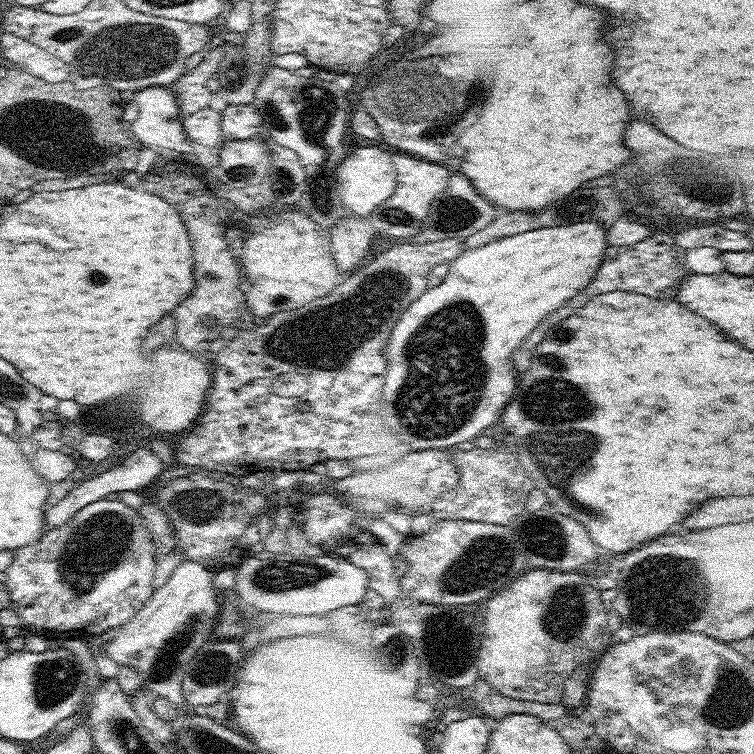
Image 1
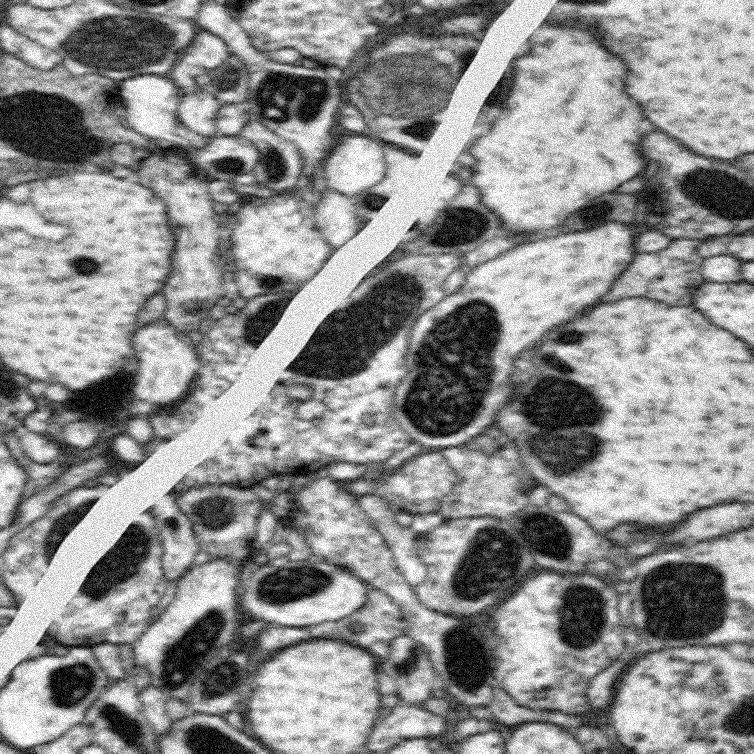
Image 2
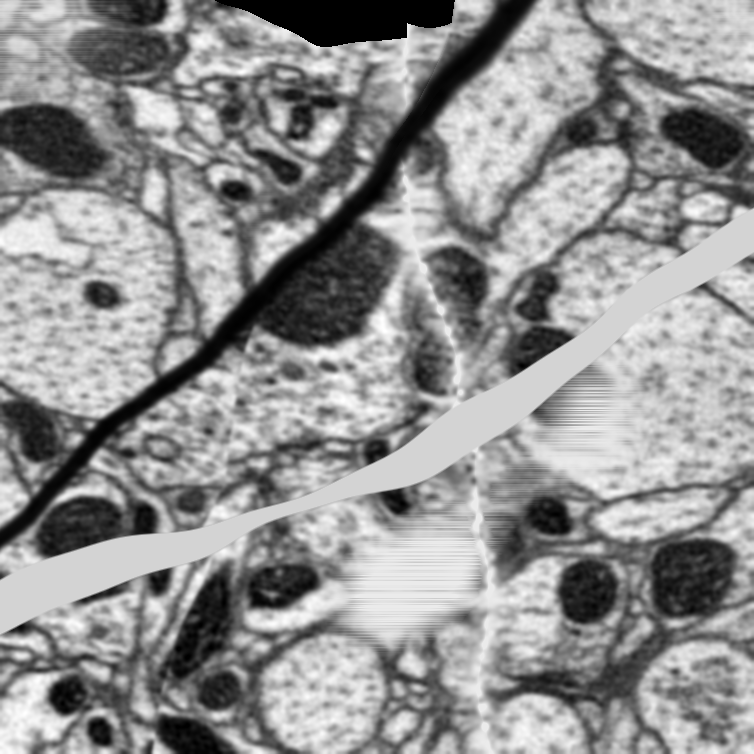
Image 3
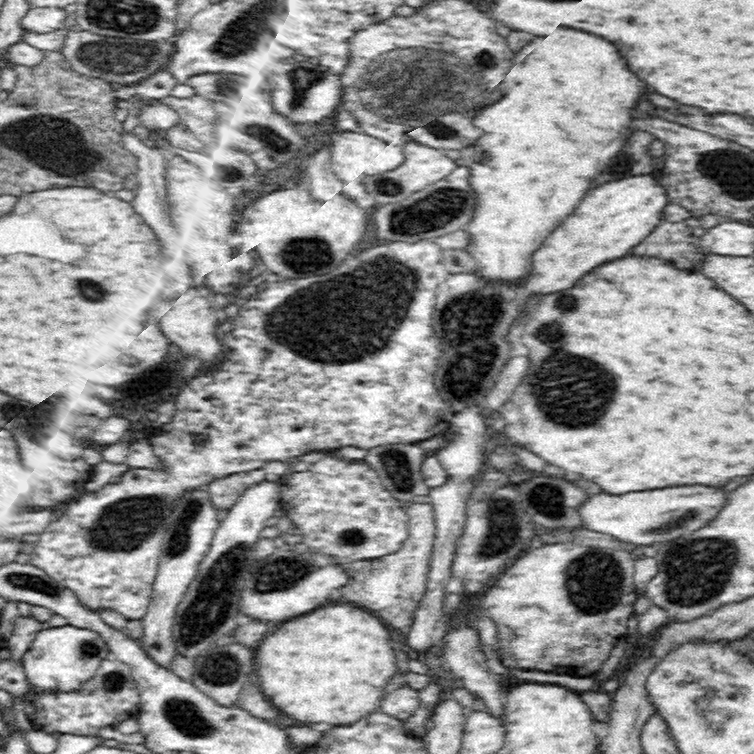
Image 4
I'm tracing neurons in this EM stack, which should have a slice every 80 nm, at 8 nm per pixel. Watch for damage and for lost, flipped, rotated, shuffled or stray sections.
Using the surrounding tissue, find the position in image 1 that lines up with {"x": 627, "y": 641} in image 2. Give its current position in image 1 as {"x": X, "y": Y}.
{"x": 614, "y": 631}

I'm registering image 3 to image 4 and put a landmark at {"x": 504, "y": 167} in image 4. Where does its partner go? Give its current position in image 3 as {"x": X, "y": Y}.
{"x": 462, "y": 114}

